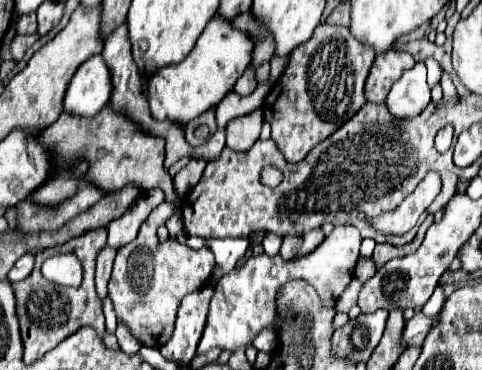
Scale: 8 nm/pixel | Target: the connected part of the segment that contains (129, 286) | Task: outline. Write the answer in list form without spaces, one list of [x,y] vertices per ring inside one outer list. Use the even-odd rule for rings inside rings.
[[[163,202],[149,214],[139,230],[139,236],[119,248],[113,276],[109,280],[109,296],[115,304],[117,318],[131,328],[133,336],[143,346],[151,348],[157,348],[161,340],[167,344],[173,334],[175,314],[183,296],[203,288],[209,282],[211,270],[215,266],[215,258],[207,248],[193,250],[173,240],[159,242],[157,228],[165,224],[165,220],[169,220],[175,210],[175,206]]]

